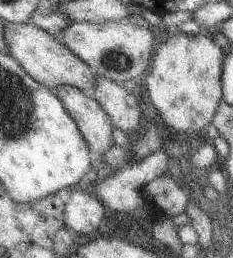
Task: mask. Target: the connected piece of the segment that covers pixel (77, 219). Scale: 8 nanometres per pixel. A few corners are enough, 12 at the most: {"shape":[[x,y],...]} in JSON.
{"shape":[[73,191],[63,220],[75,235],[92,235],[105,216],[89,193]]}

